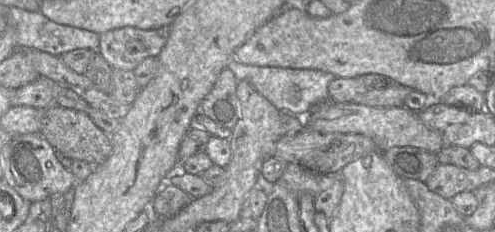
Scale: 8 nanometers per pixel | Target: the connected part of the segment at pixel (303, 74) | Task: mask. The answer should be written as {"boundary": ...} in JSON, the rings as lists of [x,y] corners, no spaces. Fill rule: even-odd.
{"boundary":[[[233,58],[227,66],[237,81],[246,80],[279,111],[304,116],[316,104],[330,99],[328,86],[336,78],[333,74],[311,69],[261,67],[245,65]]]}

